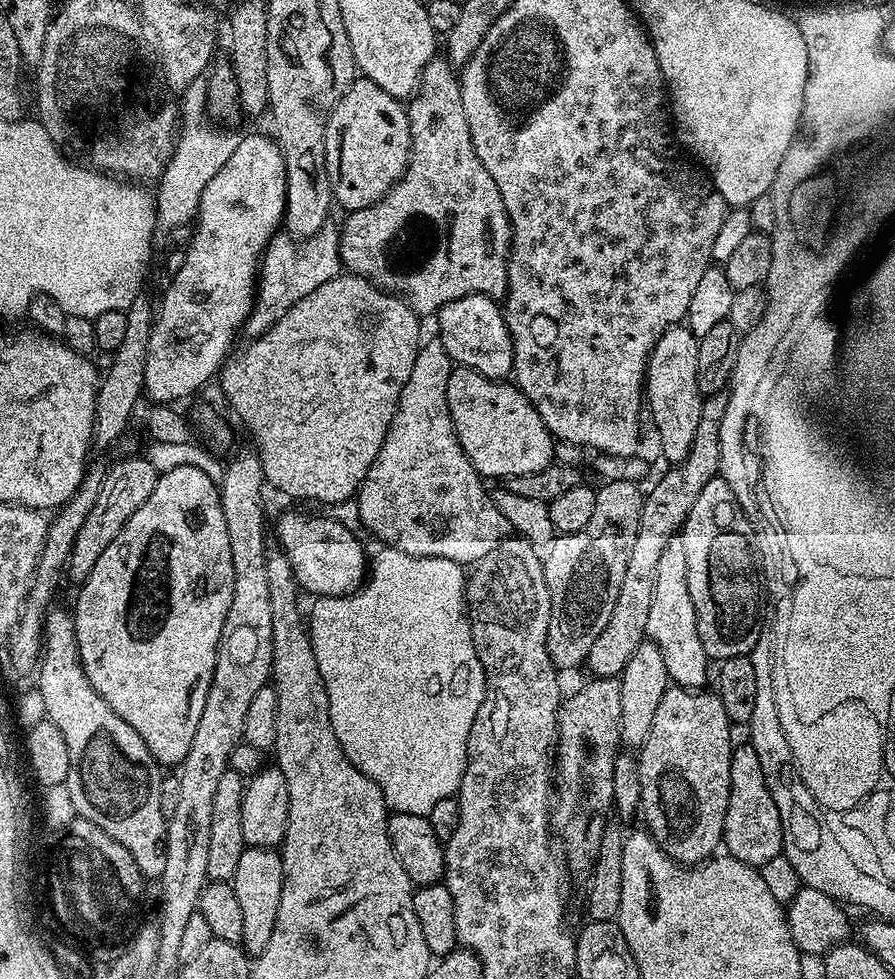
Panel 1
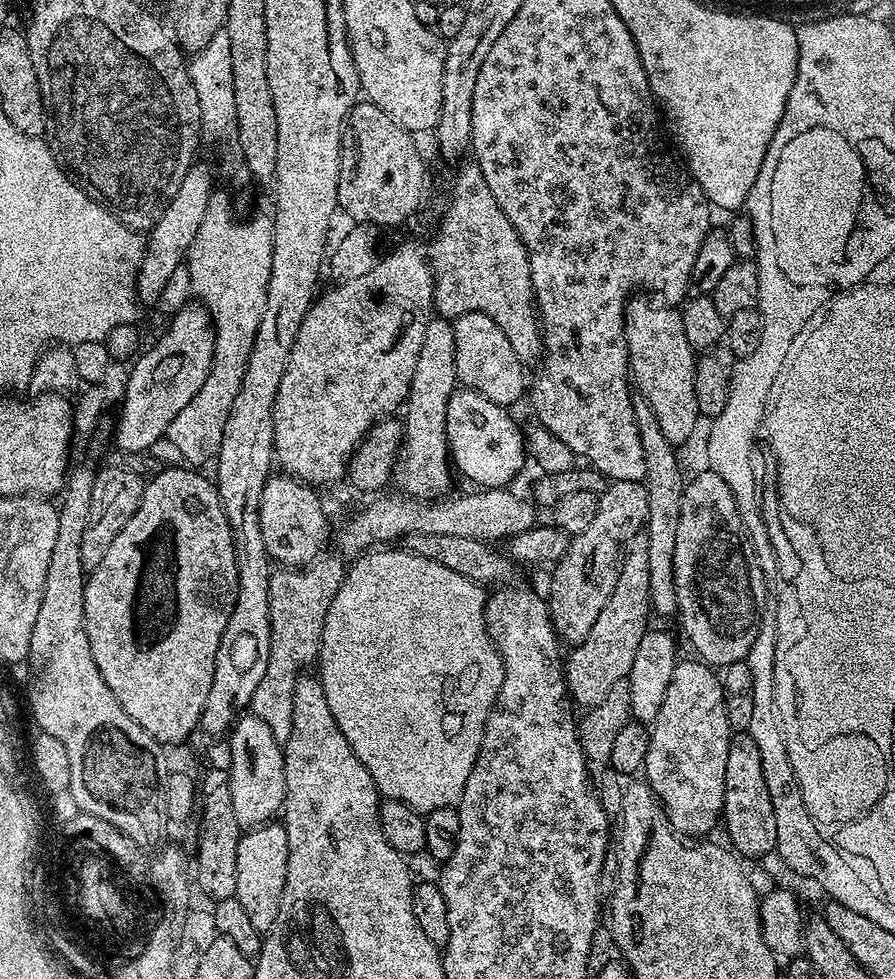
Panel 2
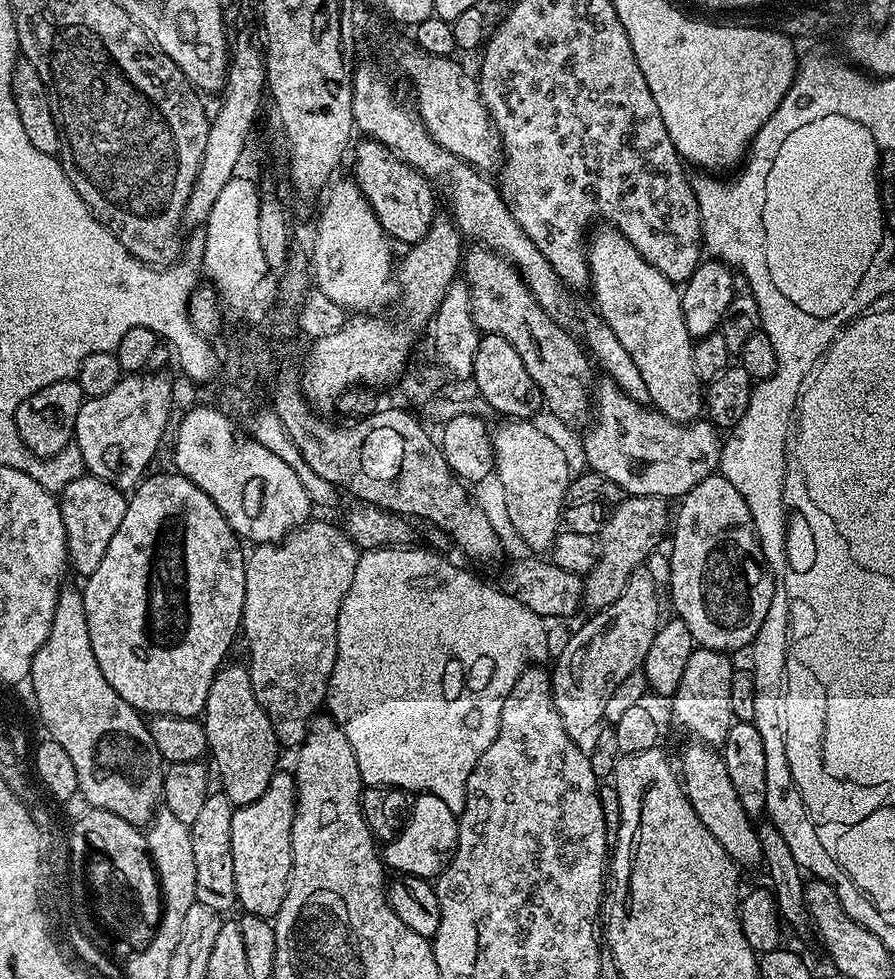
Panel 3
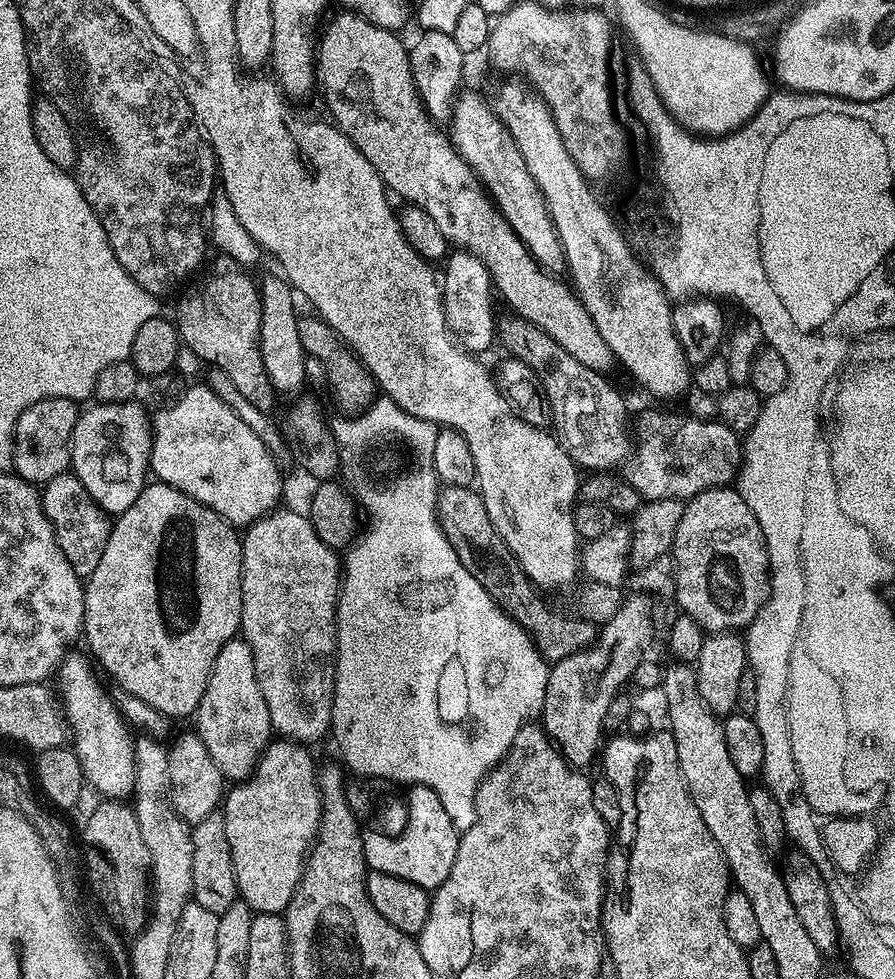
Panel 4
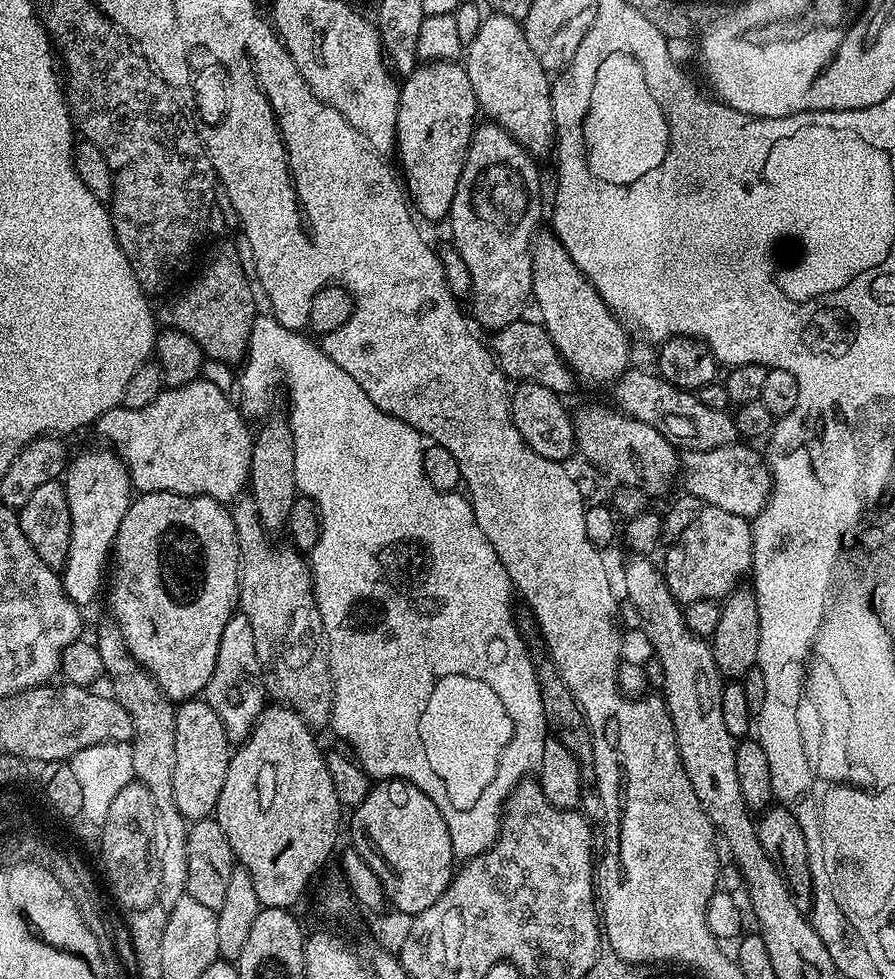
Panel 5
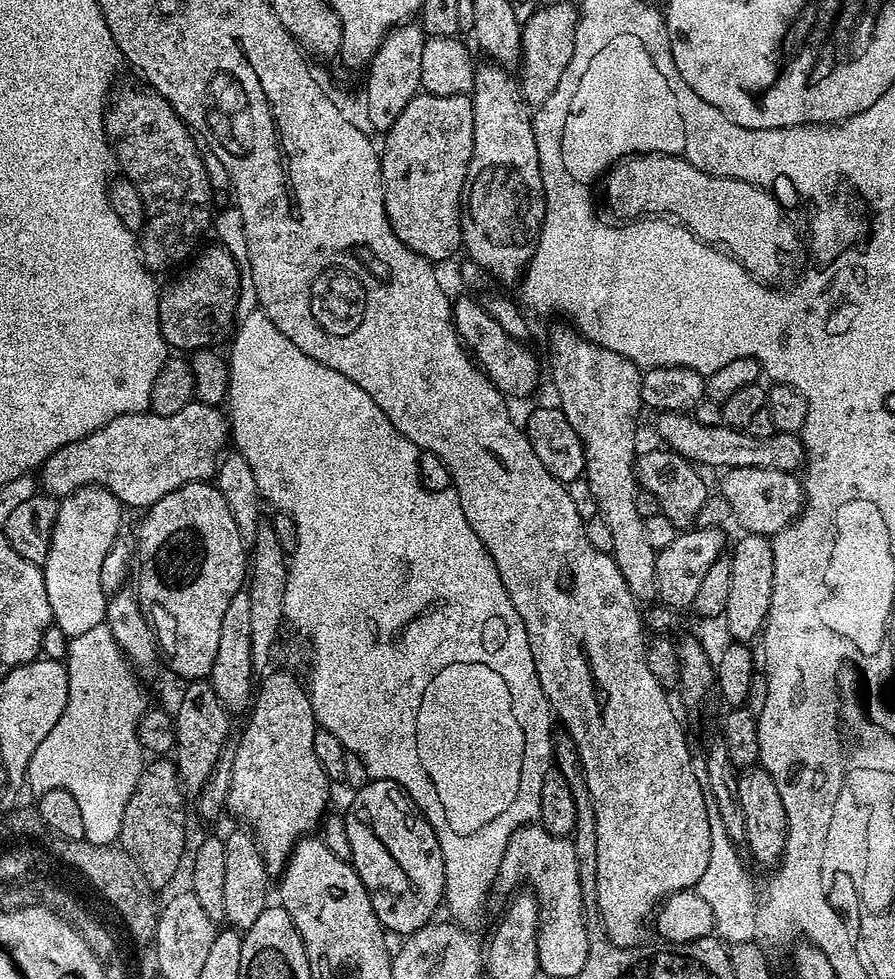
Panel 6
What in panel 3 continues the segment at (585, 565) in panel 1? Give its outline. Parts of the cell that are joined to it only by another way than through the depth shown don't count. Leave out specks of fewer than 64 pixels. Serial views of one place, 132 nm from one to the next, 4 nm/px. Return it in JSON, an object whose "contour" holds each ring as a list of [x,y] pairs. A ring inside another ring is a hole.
{"contour":[[[625,495],[623,500],[615,505],[608,513],[608,521],[602,526],[602,530],[600,531],[600,535],[598,537],[598,551],[596,554],[596,561],[594,562],[594,566],[586,573],[583,577],[583,607],[588,610],[599,610],[605,608],[606,606],[610,606],[618,599],[618,597],[622,594],[622,590],[626,590],[626,582],[631,578],[635,572],[641,567],[640,564],[643,562],[644,559],[647,558],[648,555],[651,554],[652,551],[655,550],[656,547],[660,544],[660,539],[665,539],[666,533],[669,531],[670,528],[670,508],[668,512],[668,504],[669,501],[665,499],[663,496],[630,496]]]}

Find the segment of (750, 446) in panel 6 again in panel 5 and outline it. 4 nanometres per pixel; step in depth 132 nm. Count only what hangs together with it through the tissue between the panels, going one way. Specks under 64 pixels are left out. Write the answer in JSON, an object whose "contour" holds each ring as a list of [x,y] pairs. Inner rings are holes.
{"contour":[[[630,366],[615,380],[610,390],[616,395],[615,403],[619,411],[638,422],[646,422],[646,426],[654,426],[654,430],[658,430],[658,434],[662,434],[677,449],[705,452],[737,443],[736,421],[728,412],[704,405],[696,392],[687,392],[666,382],[655,371],[643,372],[636,366]]]}

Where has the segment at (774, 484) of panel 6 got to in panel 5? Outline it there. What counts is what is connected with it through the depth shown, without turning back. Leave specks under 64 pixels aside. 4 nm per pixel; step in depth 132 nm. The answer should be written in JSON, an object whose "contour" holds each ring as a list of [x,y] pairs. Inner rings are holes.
{"contour":[[[744,442],[718,446],[705,452],[683,453],[678,464],[678,476],[684,479],[683,491],[696,496],[701,505],[730,510],[745,518],[755,518],[766,506],[772,493],[772,471],[763,455]]]}

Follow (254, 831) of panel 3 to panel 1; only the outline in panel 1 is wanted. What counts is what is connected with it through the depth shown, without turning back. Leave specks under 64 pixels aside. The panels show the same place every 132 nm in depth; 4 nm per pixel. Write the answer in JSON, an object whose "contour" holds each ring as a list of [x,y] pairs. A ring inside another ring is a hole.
{"contour":[[[245,847],[238,870],[230,881],[242,909],[242,938],[240,944],[245,952],[258,954],[266,950],[270,934],[274,934],[274,922],[278,918],[278,902],[282,898],[284,881],[284,857],[276,848]]]}

